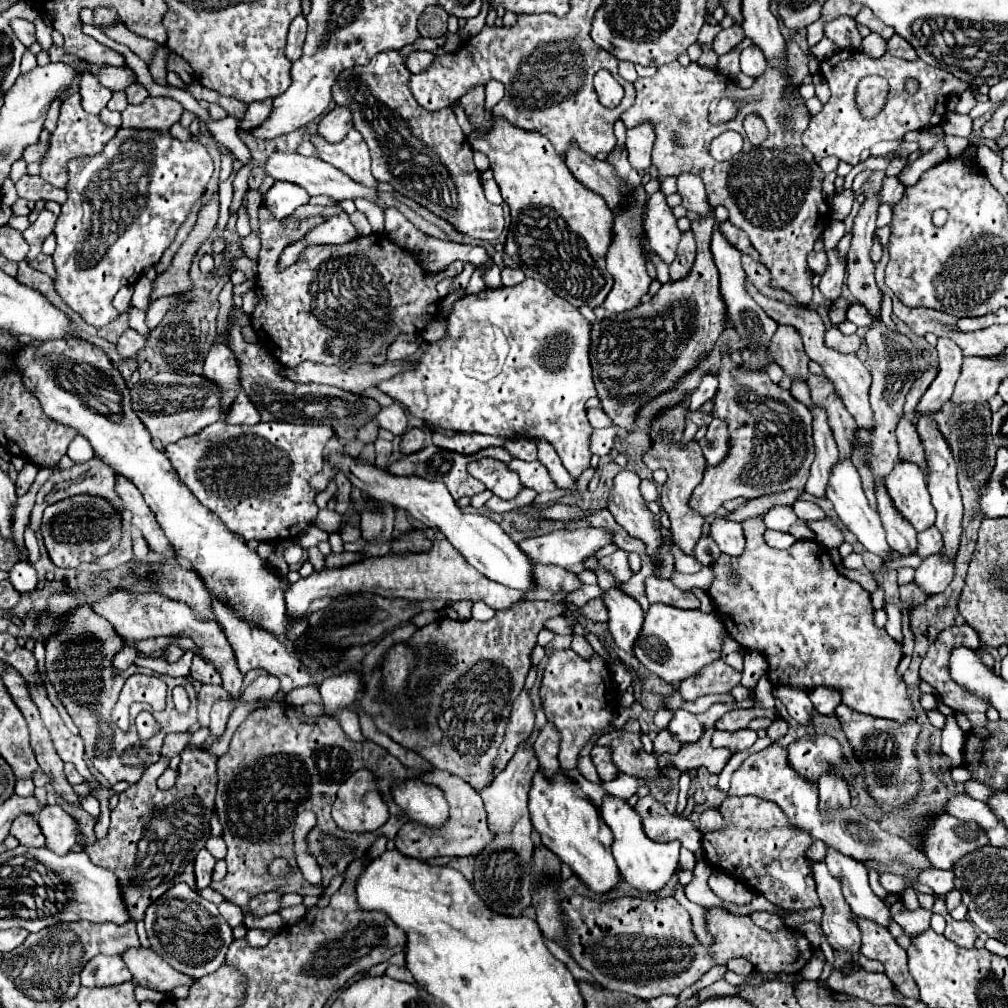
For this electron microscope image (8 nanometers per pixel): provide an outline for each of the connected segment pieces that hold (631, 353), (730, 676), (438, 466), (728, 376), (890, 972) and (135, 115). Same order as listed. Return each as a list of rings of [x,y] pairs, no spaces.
[[[711,215],[701,217],[691,223],[691,231],[697,241],[697,259],[687,277],[675,283],[661,285],[661,289],[651,297],[651,301],[639,303],[635,309],[629,309],[627,313],[619,313],[615,317],[605,317],[601,321],[591,323],[589,359],[591,359],[591,369],[593,369],[593,381],[599,393],[601,409],[611,417],[615,425],[621,425],[631,431],[633,415],[641,407],[641,403],[669,389],[677,377],[681,377],[685,371],[689,371],[699,361],[701,355],[713,349],[713,343],[717,341],[721,331],[727,327],[727,321],[723,317],[725,305],[719,295],[719,273],[715,269],[711,249],[709,249],[713,227],[715,227],[715,217]]]
[[[719,659],[707,665],[701,673],[683,679],[679,685],[679,693],[683,701],[693,701],[709,693],[729,693],[733,687],[741,683],[741,675],[741,671],[733,669],[731,665]]]
[[[429,445],[429,447],[423,447],[421,451],[415,451],[415,453],[411,453],[411,455],[401,457],[399,461],[393,461],[387,469],[389,469],[391,473],[395,473],[395,475],[419,475],[419,477],[423,477],[423,479],[427,479],[427,481],[441,481],[441,483],[447,485],[449,493],[451,493],[455,499],[459,499],[459,497],[463,497],[463,495],[473,497],[473,495],[477,495],[477,493],[481,493],[481,491],[485,489],[485,485],[483,485],[481,481],[477,481],[475,477],[471,477],[471,475],[467,473],[467,467],[465,467],[469,461],[475,461],[483,457],[495,457],[495,459],[499,459],[499,461],[503,461],[504,463],[508,463],[513,459],[513,455],[509,455],[509,451],[503,449],[503,447],[490,446],[476,454],[466,456],[463,455],[463,453],[455,453],[455,451],[447,451],[447,449],[439,449],[439,447],[435,447],[435,445]]]
[[[723,353],[723,363],[717,371],[719,375],[719,389],[715,393],[715,409],[713,415],[721,417],[729,425],[731,433],[731,451],[723,463],[717,467],[711,467],[703,481],[695,487],[695,493],[691,495],[691,509],[699,513],[701,517],[715,515],[717,509],[735,497],[761,497],[763,493],[781,493],[787,489],[803,489],[809,477],[809,467],[813,463],[815,451],[813,451],[813,437],[811,437],[811,413],[809,409],[797,401],[789,391],[775,385],[765,373],[759,371],[745,371],[739,365],[733,365],[727,353]]]
[[[855,917],[855,923],[861,931],[861,953],[869,959],[881,961],[885,965],[885,975],[903,995],[919,999],[919,989],[907,971],[907,953],[895,943],[889,929],[861,917]]]
[[[147,97],[141,105],[127,105],[123,115],[123,127],[169,131],[173,123],[185,113],[183,105],[169,97]]]

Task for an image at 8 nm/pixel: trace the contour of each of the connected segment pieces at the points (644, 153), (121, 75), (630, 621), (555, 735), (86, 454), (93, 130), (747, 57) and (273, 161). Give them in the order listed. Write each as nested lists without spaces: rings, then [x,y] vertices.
[[[649,123],[637,125],[633,129],[627,129],[627,153],[631,167],[637,171],[645,171],[651,165],[651,149],[655,141],[655,131]]]
[[[89,63],[91,73],[99,79],[101,85],[105,85],[111,91],[123,91],[129,83],[135,81],[135,73],[123,65],[123,67],[113,67],[113,65],[97,65]]]
[[[595,557],[585,561],[587,569],[595,569],[599,577],[599,587],[605,591],[603,601],[609,609],[609,631],[619,649],[633,655],[633,645],[639,637],[639,629],[643,627],[643,609],[637,601],[627,597],[617,589],[617,581],[597,565]]]
[[[547,721],[545,727],[541,729],[541,733],[537,735],[535,743],[533,743],[539,765],[547,777],[553,777],[559,771],[559,761],[557,761],[559,743],[561,743],[559,731],[555,729],[555,725],[551,725],[551,721]]]
[[[77,435],[77,437],[71,441],[71,445],[69,445],[69,449],[67,449],[67,455],[69,455],[75,463],[83,463],[83,461],[95,457],[89,441],[87,441],[85,437],[81,437],[81,435]]]
[[[79,93],[69,95],[61,103],[61,115],[59,115],[57,129],[55,129],[55,133],[51,137],[51,145],[49,145],[47,157],[41,163],[41,177],[45,181],[49,181],[51,185],[55,185],[55,187],[61,187],[61,189],[67,187],[67,163],[71,159],[77,159],[77,157],[91,157],[91,155],[101,153],[103,145],[111,137],[115,137],[115,133],[117,133],[117,127],[105,125],[99,119],[99,115],[91,115],[91,113],[87,113],[81,107],[81,95]]]
[[[749,45],[747,49],[741,51],[741,71],[749,77],[759,77],[763,75],[767,69],[767,63],[765,63],[765,55],[759,47],[755,45]]]
[[[273,153],[267,159],[265,173],[271,175],[275,181],[291,181],[301,185],[309,195],[325,195],[331,197],[333,201],[345,201],[345,199],[367,199],[367,201],[377,201],[377,189],[367,189],[365,185],[359,185],[359,181],[351,181],[341,169],[335,169],[329,163],[323,163],[319,157],[305,157],[299,153]]]

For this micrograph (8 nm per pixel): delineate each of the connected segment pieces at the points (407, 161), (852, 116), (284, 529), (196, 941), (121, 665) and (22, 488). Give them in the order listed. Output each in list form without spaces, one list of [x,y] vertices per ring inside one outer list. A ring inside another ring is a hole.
[[[385,51],[379,53],[371,59],[369,65],[359,65],[355,69],[345,69],[339,73],[335,79],[335,85],[331,89],[333,101],[341,107],[349,107],[353,113],[353,123],[355,129],[363,135],[365,143],[369,145],[371,151],[371,171],[377,181],[389,183],[395,191],[401,195],[421,203],[435,215],[443,217],[451,225],[455,225],[461,233],[475,237],[475,239],[485,239],[493,241],[501,235],[503,231],[503,209],[499,205],[493,205],[485,199],[479,171],[475,163],[459,163],[459,151],[465,147],[465,135],[449,107],[439,109],[439,111],[427,111],[423,109],[413,93],[409,93],[409,81],[411,71],[405,67],[397,51]]]
[[[837,51],[829,59],[821,63],[821,75],[829,83],[831,99],[823,105],[823,111],[815,117],[811,117],[809,127],[803,133],[803,145],[813,153],[813,157],[819,161],[827,155],[835,155],[841,161],[847,161],[851,165],[859,163],[859,155],[865,149],[871,149],[879,141],[895,141],[903,139],[905,133],[917,131],[917,129],[929,129],[941,123],[945,117],[945,103],[947,97],[953,91],[963,93],[969,85],[965,81],[959,81],[953,73],[945,73],[943,69],[931,67],[921,59],[905,61],[899,57],[893,57],[891,53],[885,53],[879,59],[869,57],[863,51]],[[865,75],[881,75],[889,83],[887,93],[887,105],[881,109],[879,117],[873,117],[871,121],[863,119],[859,113],[859,107],[855,107],[855,85]],[[909,77],[915,77],[919,81],[917,93],[909,95],[903,87],[903,81]]]
[[[217,421],[195,433],[195,437],[183,437],[183,441],[167,445],[165,455],[199,503],[211,509],[231,533],[239,533],[245,541],[285,541],[295,539],[307,525],[313,525],[319,513],[319,507],[315,505],[317,489],[311,487],[309,481],[323,469],[323,447],[331,435],[333,427],[329,425],[229,425]]]
[[[173,885],[159,901],[153,901],[145,913],[145,929],[151,949],[159,955],[167,955],[169,965],[191,977],[205,977],[217,971],[225,963],[225,953],[233,941],[231,927],[219,915],[217,905],[203,899],[197,889],[189,885]]]
[[[125,645],[125,647],[115,655],[115,671],[127,669],[137,657],[141,657],[141,653],[139,653],[133,645]]]
[[[29,461],[25,463],[25,467],[19,471],[19,477],[17,477],[17,483],[15,483],[15,487],[17,487],[17,495],[21,497],[21,495],[25,495],[27,491],[29,491],[29,487],[33,485],[33,481],[35,481],[35,475],[37,475],[37,465],[31,465]]]

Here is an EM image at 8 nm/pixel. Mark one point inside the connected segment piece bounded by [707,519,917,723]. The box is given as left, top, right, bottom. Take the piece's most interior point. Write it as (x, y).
(816, 628)

